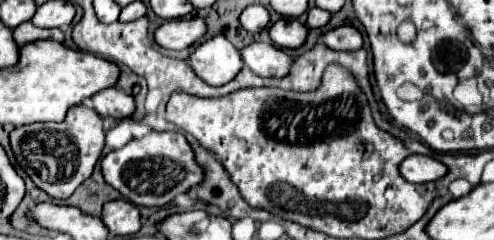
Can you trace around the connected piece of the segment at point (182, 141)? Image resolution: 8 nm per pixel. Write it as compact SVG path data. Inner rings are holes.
M151 132L143 138L131 140L127 146L109 152L103 160L101 160L101 168L103 168L103 176L105 182L111 184L117 192L121 192L129 202L137 204L137 206L165 206L169 204L175 196L189 192L191 188L199 186L203 182L203 166L195 160L195 152L189 146L187 138L181 132Z

